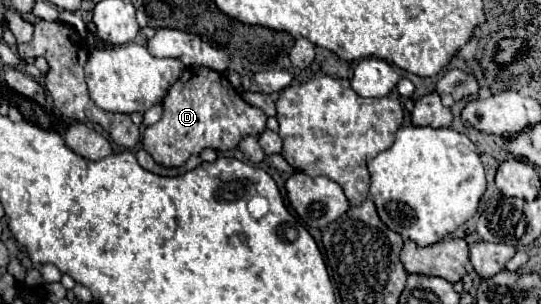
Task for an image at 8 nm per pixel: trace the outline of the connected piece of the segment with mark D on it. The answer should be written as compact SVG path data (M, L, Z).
M187 67L167 89L161 105L161 119L143 131L143 147L157 163L165 167L179 167L191 155L199 155L207 147L215 151L235 149L243 137L265 131L267 115L243 101L229 79L213 69Z

